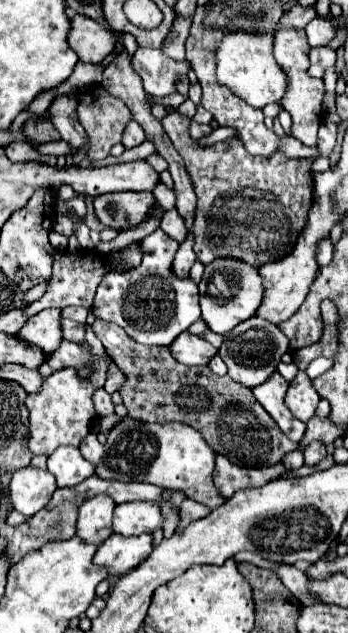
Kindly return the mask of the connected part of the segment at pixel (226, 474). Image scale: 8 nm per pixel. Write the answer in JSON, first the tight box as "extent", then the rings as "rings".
{"extent":[213,456,285,498],"rings":[[[217,456],[217,464],[215,464],[215,472],[213,472],[215,486],[225,498],[231,498],[237,490],[259,488],[259,486],[263,486],[275,478],[283,478],[283,476],[285,476],[283,464],[275,464],[275,466],[267,466],[267,468],[245,468],[245,466],[237,466],[237,464],[229,462],[223,456]]]}

